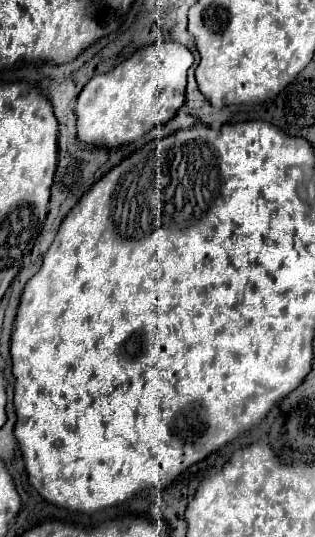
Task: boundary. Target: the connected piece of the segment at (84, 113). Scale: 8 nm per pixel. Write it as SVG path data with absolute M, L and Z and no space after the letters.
M165 41L165 43L141 47L139 51L135 51L129 59L125 59L111 71L95 75L83 87L83 91L79 93L79 99L77 99L75 113L79 119L79 123L77 123L79 139L83 139L83 143L87 143L87 145L111 149L111 147L127 145L127 143L143 137L153 127L167 123L169 119L175 117L177 109L183 107L183 103L185 103L185 75L191 65L193 65L193 55L185 45Z

